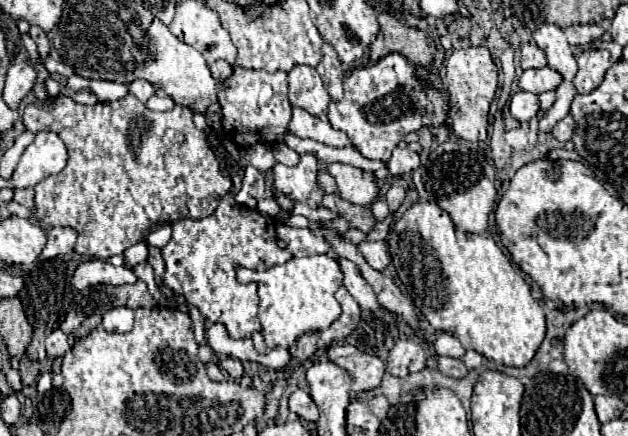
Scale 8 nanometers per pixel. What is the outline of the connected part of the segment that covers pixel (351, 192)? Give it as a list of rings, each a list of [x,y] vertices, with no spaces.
[[[329,164],[329,174],[335,178],[339,186],[339,194],[343,200],[357,206],[371,206],[379,196],[379,186],[373,172],[365,172],[347,164]]]

